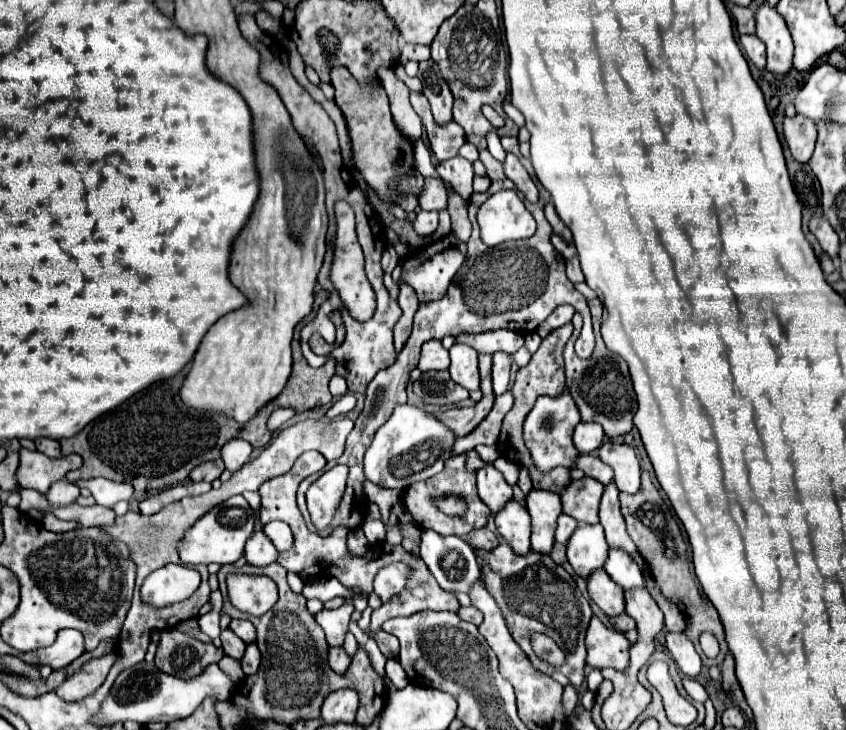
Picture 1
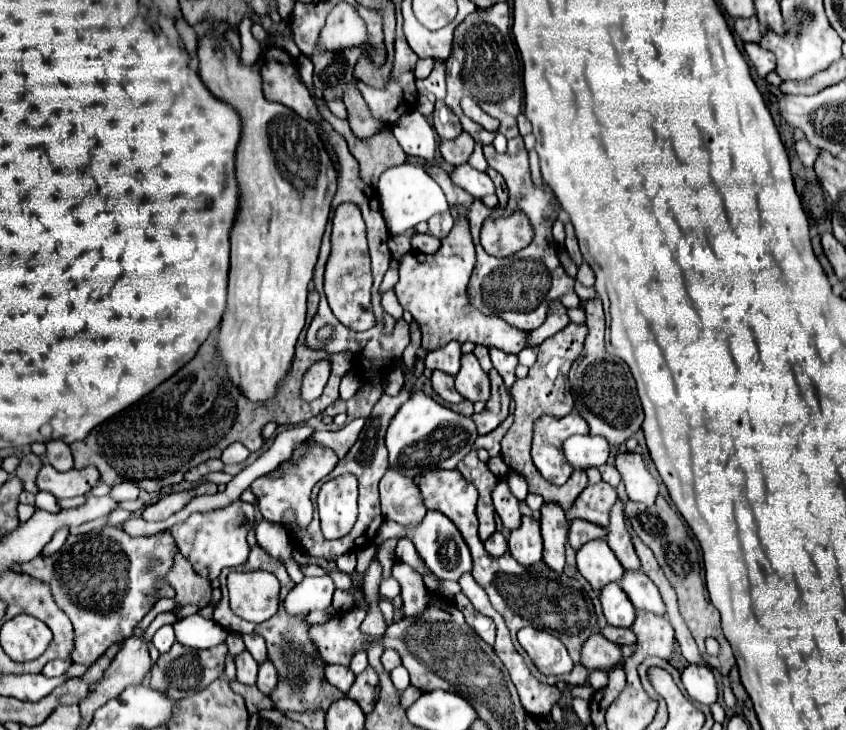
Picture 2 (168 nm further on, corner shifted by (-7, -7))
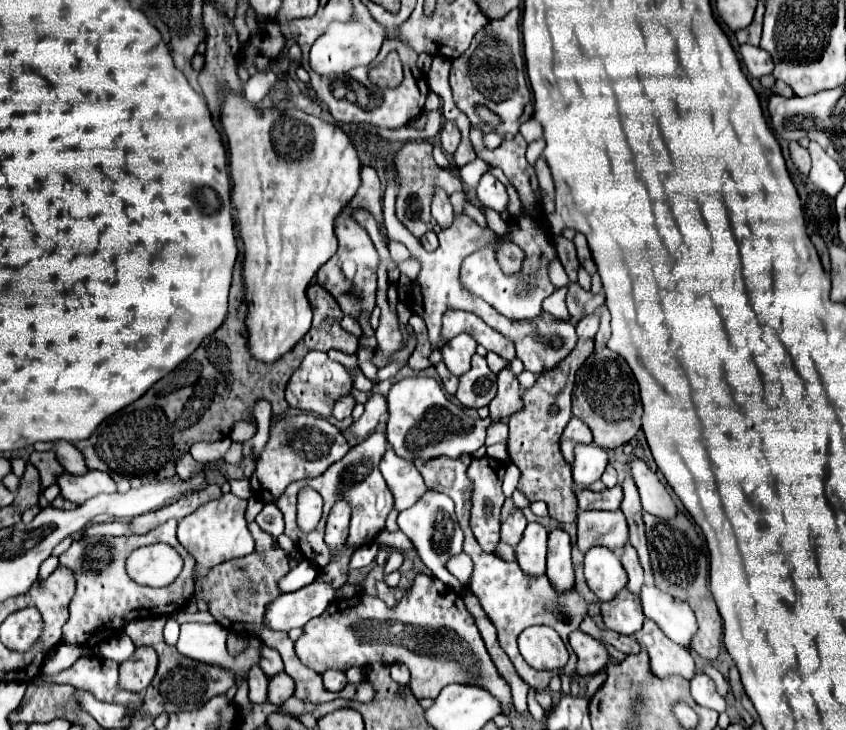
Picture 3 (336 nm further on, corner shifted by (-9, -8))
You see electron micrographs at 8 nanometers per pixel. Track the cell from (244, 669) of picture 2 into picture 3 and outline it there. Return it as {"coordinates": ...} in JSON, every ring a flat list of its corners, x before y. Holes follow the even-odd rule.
{"coordinates":[[254,665,254,669,250,669,248,673,248,687,250,687,250,701,264,703,268,699,268,677,258,665]]}

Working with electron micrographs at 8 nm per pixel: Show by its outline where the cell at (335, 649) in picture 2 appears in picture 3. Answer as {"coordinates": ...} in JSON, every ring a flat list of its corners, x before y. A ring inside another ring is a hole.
{"coordinates":[[418,575,412,589,392,609,378,597,364,593,352,599,332,601,326,613,314,617,304,627,304,635,296,641,296,653,300,661,316,673,324,673,326,669,346,671,354,665,364,667,376,661,388,665,404,663,410,669,410,689,416,699,434,699,448,683,466,683,478,685,498,697,502,711,512,705,510,685,492,663,462,597,430,575]]}

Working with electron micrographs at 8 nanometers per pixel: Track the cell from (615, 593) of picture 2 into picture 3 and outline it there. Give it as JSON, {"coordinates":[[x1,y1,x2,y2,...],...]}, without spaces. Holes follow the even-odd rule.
{"coordinates":[[622,589,612,601,602,603,602,617,608,629,624,635,636,633,644,623,640,599,634,597,628,589]]}

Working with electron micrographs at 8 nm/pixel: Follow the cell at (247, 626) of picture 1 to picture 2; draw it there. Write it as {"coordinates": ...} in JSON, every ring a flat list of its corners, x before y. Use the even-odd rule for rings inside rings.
{"coordinates":[[244,634,244,644,246,644,246,650,252,654,252,658,262,664,268,660,268,654,266,654,266,642,262,636,256,636,256,634]]}

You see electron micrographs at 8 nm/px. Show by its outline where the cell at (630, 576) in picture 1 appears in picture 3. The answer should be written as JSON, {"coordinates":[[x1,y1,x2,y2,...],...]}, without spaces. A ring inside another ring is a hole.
{"coordinates":[[644,583,640,603,644,615,658,623,672,641,686,649,690,647,690,639,696,633,696,617,684,601,662,593,660,589,656,589,654,583]]}

